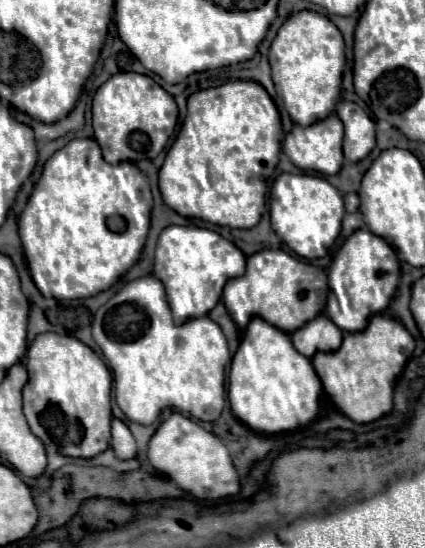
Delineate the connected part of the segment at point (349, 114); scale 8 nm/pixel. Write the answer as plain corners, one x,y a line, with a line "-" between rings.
345,100
337,104
337,116
345,126
343,138
345,158
351,162
363,160
375,148
375,122
359,104

